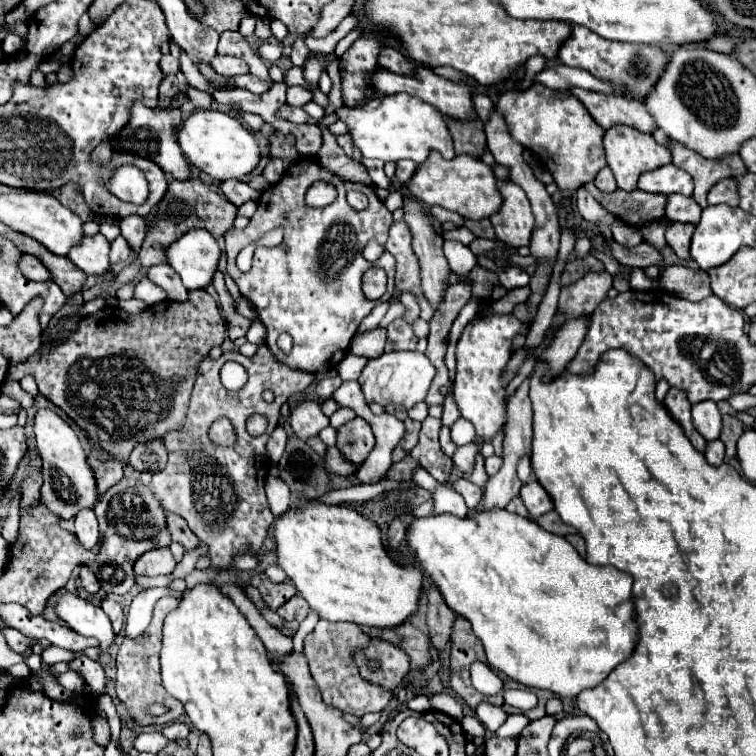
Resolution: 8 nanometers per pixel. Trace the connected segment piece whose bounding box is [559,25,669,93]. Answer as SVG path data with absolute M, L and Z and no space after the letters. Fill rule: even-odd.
M571 25L571 35L559 47L559 59L565 65L587 69L589 73L595 73L595 77L611 77L611 81L623 81L623 85L631 85L631 93L647 93L647 87L655 83L655 77L659 77L659 69L663 69L667 57L669 55L659 47L609 41L579 25Z

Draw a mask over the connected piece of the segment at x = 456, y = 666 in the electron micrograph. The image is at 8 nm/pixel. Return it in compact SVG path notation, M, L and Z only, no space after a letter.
M457 617L453 623L453 633L451 633L451 687L453 691L469 705L469 709L477 709L479 703L491 703L491 705L501 707L509 715L519 713L519 709L505 703L503 693L489 697L473 689L469 667L475 661L487 663L483 643L473 635L469 621L463 617Z

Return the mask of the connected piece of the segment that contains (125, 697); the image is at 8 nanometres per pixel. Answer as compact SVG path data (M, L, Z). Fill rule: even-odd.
M163 597L157 601L155 611L153 611L153 621L147 627L145 633L141 633L137 639L125 639L121 643L117 653L117 697L127 705L129 715L139 723L139 725L149 725L149 723L171 723L181 719L183 715L183 705L181 701L177 701L175 697L171 697L163 685L161 685L161 675L159 675L159 651L161 651L161 627L163 627L163 619L165 615L175 609L179 601L175 597ZM151 705L163 705L167 707L167 715L169 719L163 719L167 715L159 715L159 717L151 717L149 713L145 713L147 707Z

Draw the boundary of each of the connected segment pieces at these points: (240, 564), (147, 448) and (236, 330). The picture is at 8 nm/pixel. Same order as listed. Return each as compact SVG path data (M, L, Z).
M243 555L243 557L237 557L235 559L235 569L239 571L251 571L257 567L259 561L255 555Z
M147 441L147 445L133 449L129 463L139 471L161 471L167 465L167 449L163 441Z
M217 269L215 275L213 275L213 287L219 295L219 301L221 301L221 309L223 309L223 315L225 315L225 321L227 321L229 338L233 341L239 337L245 336L249 329L249 319L239 315L235 309L233 309L233 301L231 301L231 295L227 293L225 289L225 283L223 283L223 273Z

